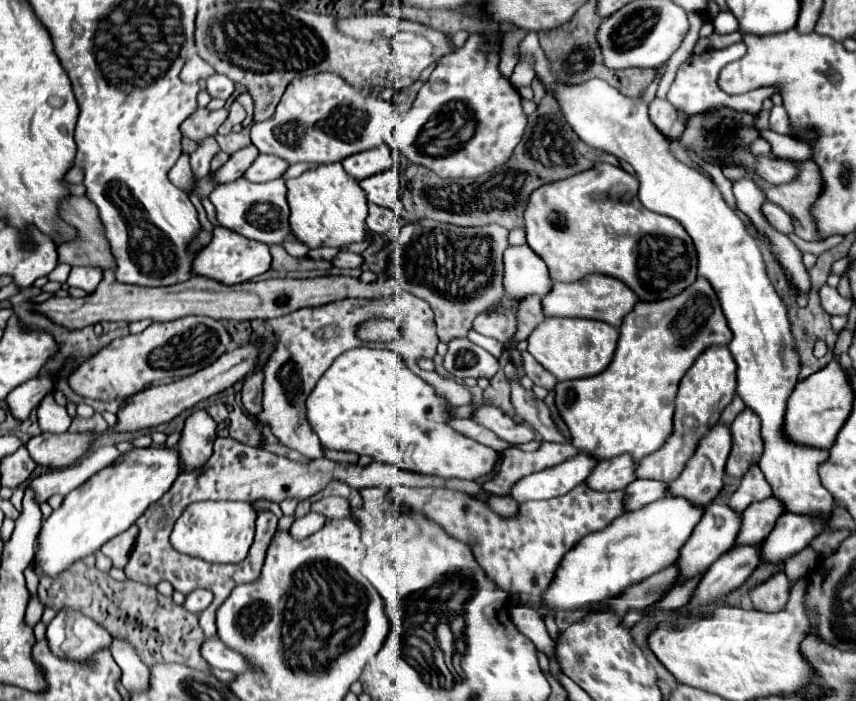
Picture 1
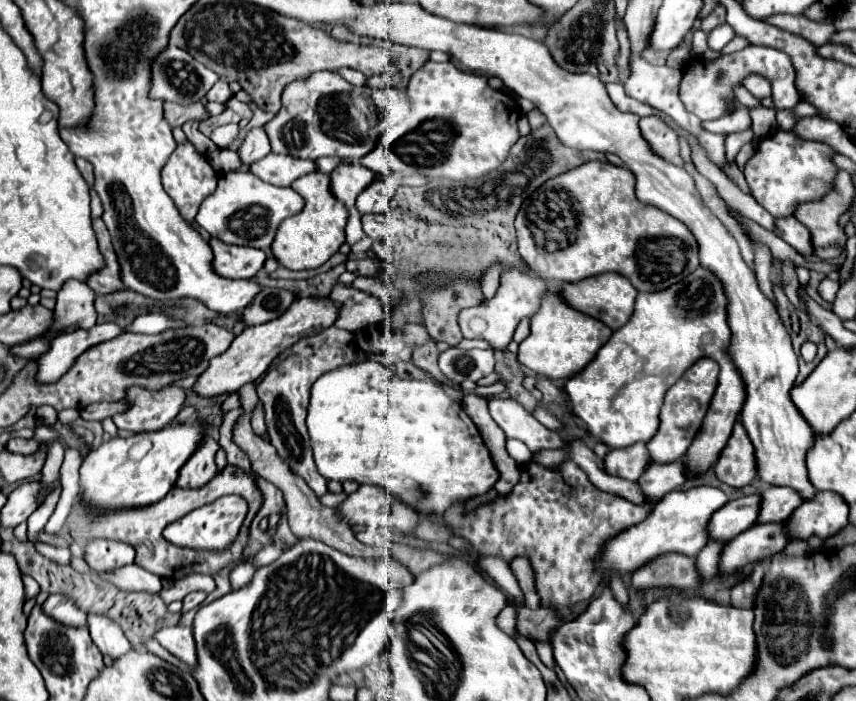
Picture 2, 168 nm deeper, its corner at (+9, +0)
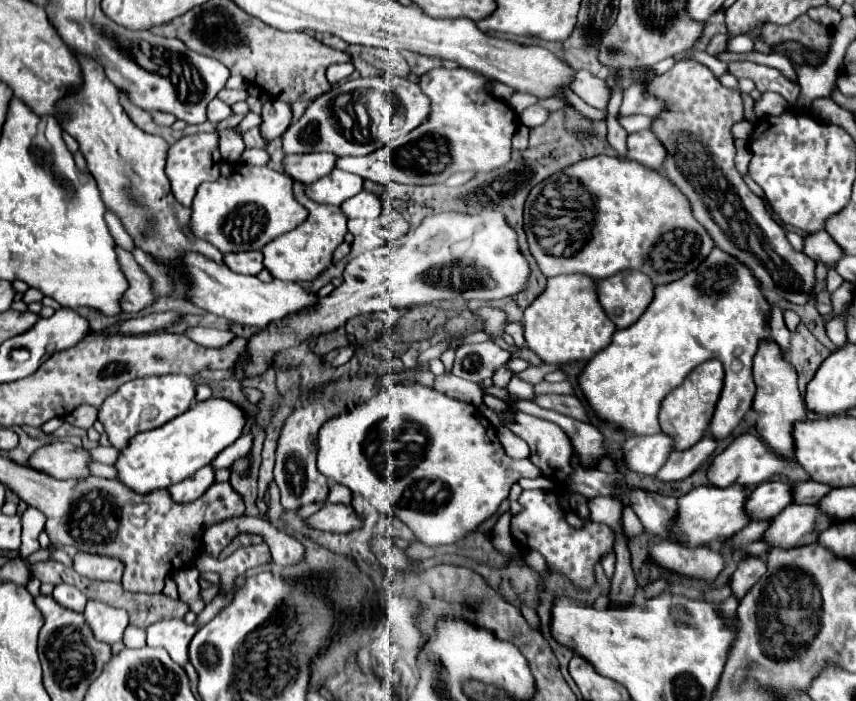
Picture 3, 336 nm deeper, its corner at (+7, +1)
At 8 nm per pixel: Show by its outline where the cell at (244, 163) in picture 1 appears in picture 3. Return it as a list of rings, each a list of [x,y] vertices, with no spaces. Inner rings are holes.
[[[268,100],[262,108],[260,134],[266,142],[272,142],[284,134],[284,128],[288,128],[290,122],[292,122],[290,104],[284,104],[278,100]]]

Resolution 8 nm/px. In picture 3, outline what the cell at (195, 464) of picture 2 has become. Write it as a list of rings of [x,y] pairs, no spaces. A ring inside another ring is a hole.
[[[208,464],[200,468],[192,478],[182,480],[180,484],[174,484],[168,492],[172,492],[172,498],[176,502],[192,502],[200,498],[212,484],[214,484],[214,468]]]

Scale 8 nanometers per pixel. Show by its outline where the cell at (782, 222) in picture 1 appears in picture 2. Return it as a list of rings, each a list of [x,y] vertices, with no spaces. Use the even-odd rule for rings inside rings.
[[[796,217],[776,219],[776,231],[774,233],[778,237],[782,237],[788,245],[792,245],[800,255],[804,255],[804,257],[812,257],[814,255],[810,231]]]

